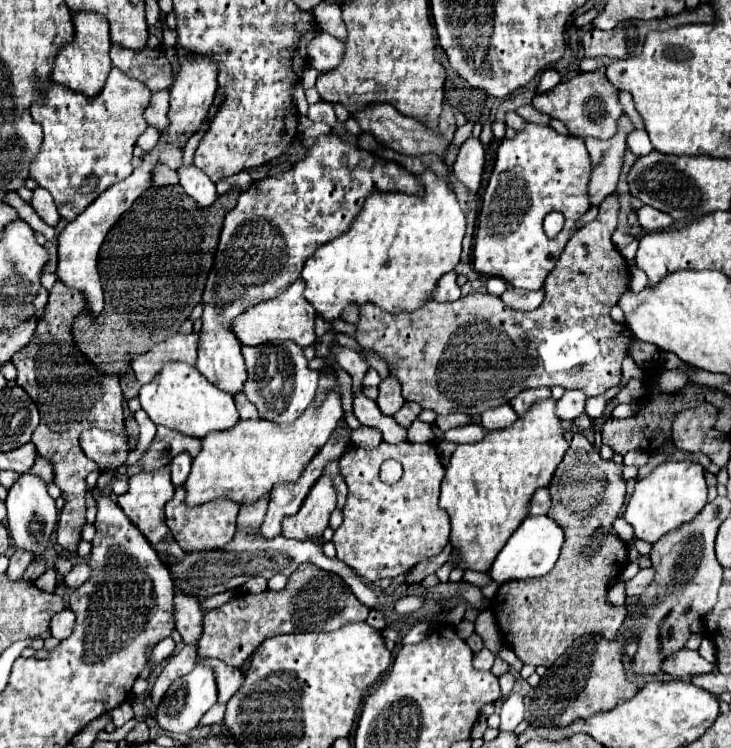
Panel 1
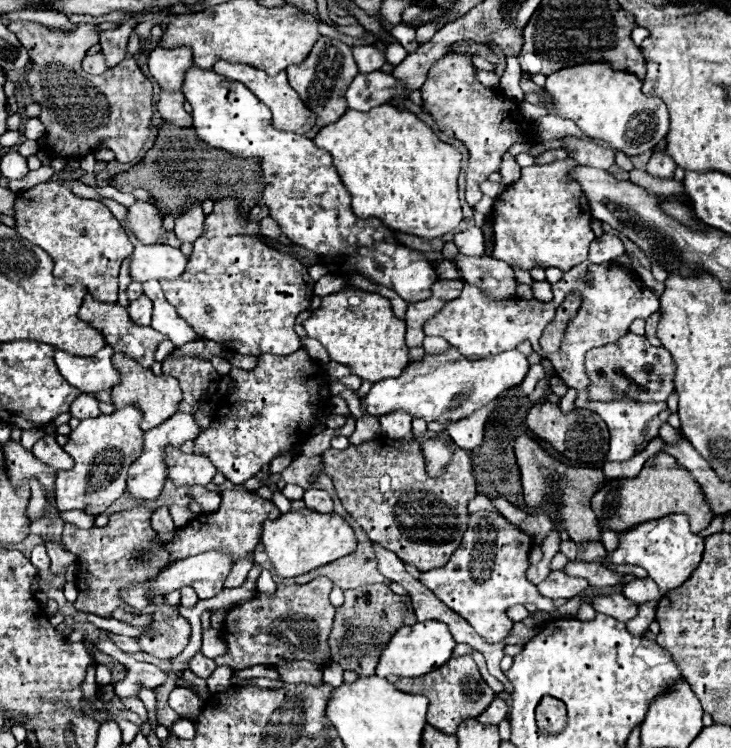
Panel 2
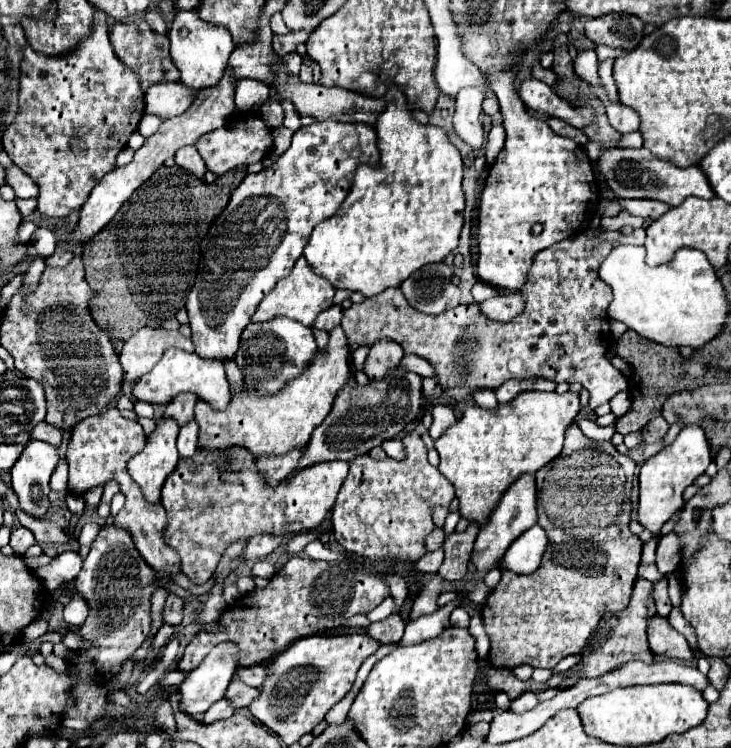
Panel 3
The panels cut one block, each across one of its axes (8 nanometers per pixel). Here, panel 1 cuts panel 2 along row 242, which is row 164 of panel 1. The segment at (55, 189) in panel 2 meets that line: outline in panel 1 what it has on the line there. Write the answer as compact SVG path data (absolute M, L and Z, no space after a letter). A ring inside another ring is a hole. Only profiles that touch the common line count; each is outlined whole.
M112 68L104 90L96 98L86 98L64 86L48 82L46 100L32 104L32 118L44 128L42 148L30 166L30 176L46 188L62 218L68 222L84 212L106 188L124 180L132 168L132 148L148 128L144 110L150 90Z

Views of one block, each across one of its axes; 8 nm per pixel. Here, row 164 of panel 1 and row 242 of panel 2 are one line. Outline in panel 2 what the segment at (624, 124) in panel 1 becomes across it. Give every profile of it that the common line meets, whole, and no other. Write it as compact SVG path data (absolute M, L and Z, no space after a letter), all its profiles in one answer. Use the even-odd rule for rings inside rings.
M602 234L590 244L588 260L592 264L604 264L604 262L612 262L616 256L622 256L622 254L624 254L624 244L620 242L620 238Z

